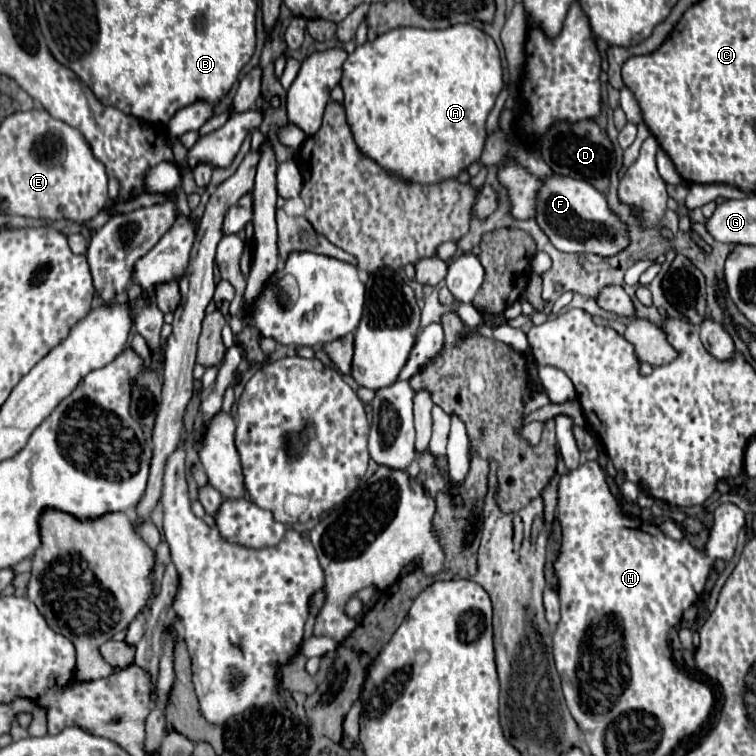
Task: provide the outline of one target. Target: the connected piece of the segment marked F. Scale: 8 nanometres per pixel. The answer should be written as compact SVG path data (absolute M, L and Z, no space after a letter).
M561 175L545 177L537 195L535 221L545 231L549 241L565 253L593 253L597 257L609 259L623 253L631 243L627 223L623 223L619 215L609 209L609 203L601 191L581 179Z

